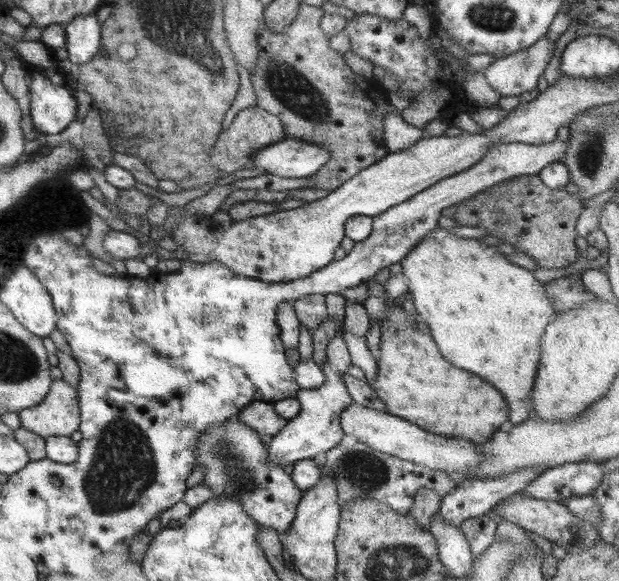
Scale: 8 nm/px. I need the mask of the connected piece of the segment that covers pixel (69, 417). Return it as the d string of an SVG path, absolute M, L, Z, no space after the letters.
M54 379L44 401L18 413L22 428L46 439L50 436L70 437L81 422L77 390L64 379Z

